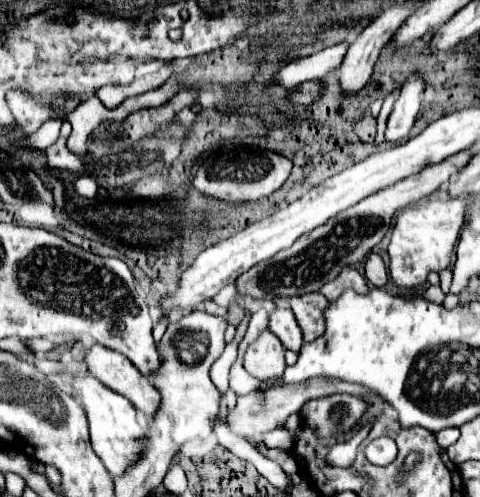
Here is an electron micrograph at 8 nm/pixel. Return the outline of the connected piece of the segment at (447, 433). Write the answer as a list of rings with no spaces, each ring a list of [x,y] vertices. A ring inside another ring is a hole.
[[[457,427],[441,429],[435,437],[437,437],[437,443],[439,443],[443,449],[447,449],[449,445],[453,445],[453,443],[459,439],[459,429],[457,429]]]

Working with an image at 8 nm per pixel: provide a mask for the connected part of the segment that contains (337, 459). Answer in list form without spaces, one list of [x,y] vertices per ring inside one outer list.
[[[361,427],[351,433],[351,439],[339,443],[337,447],[331,447],[329,455],[327,455],[327,463],[333,467],[351,467],[355,461],[357,449],[359,449],[361,441],[367,437],[367,433],[369,433],[369,427]]]

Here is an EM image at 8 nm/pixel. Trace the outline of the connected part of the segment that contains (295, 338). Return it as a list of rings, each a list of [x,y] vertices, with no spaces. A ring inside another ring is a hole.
[[[283,307],[275,309],[269,317],[269,329],[279,337],[279,341],[285,345],[285,349],[299,353],[299,349],[303,345],[303,337],[301,337],[301,329],[299,329],[297,319],[291,309],[283,309]]]

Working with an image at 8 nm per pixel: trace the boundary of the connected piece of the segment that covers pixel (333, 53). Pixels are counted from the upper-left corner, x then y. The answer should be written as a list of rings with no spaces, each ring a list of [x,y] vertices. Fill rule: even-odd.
[[[341,41],[337,45],[325,47],[319,53],[313,53],[309,57],[301,57],[291,61],[287,67],[283,67],[275,77],[273,77],[273,85],[279,85],[283,89],[295,87],[307,79],[319,79],[325,77],[329,71],[335,71],[341,67],[343,57],[347,53],[347,43]]]

